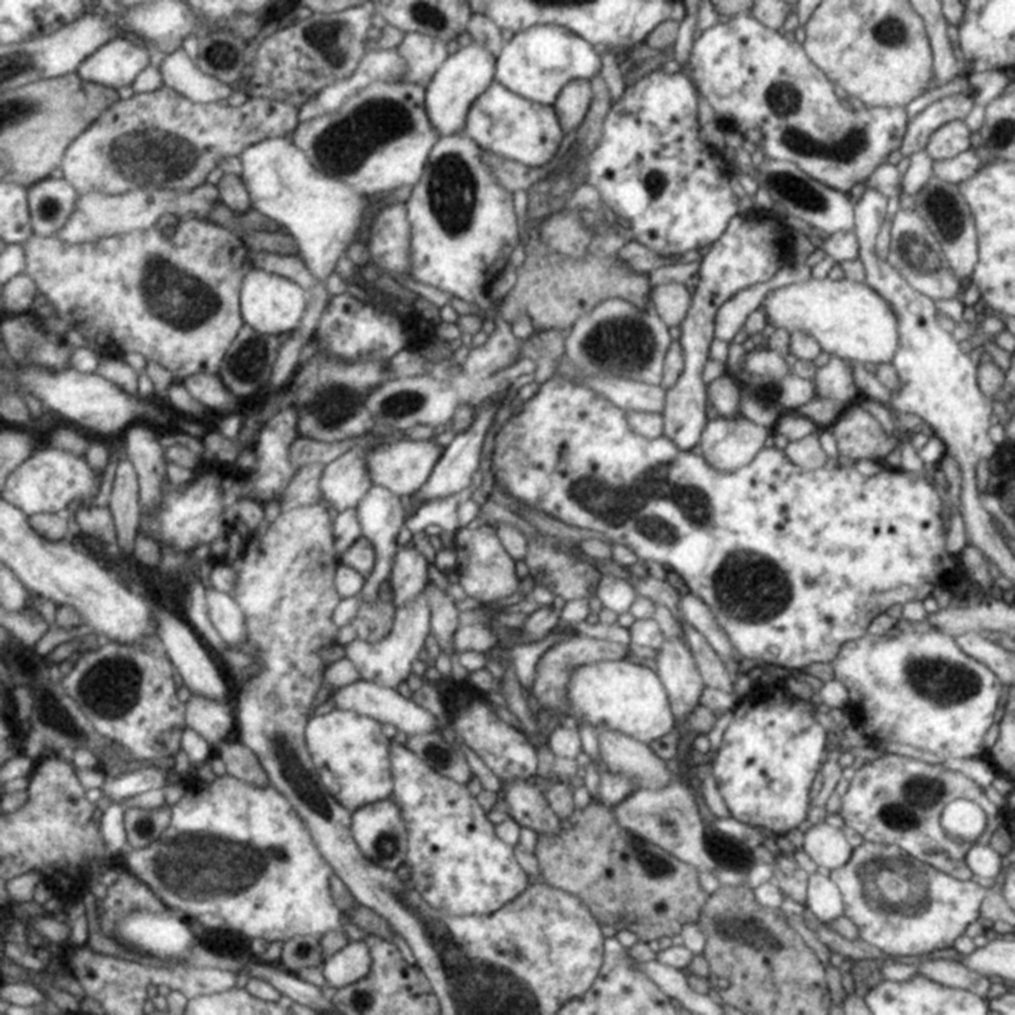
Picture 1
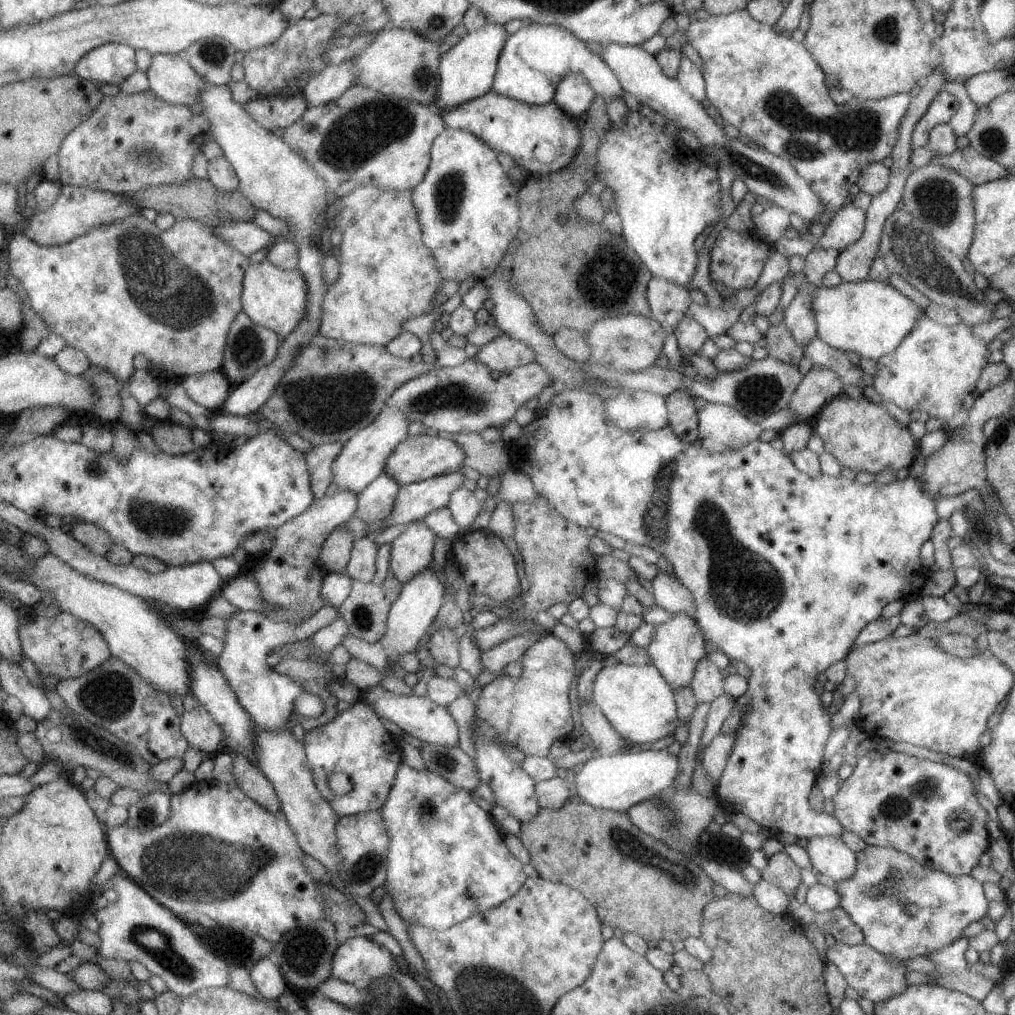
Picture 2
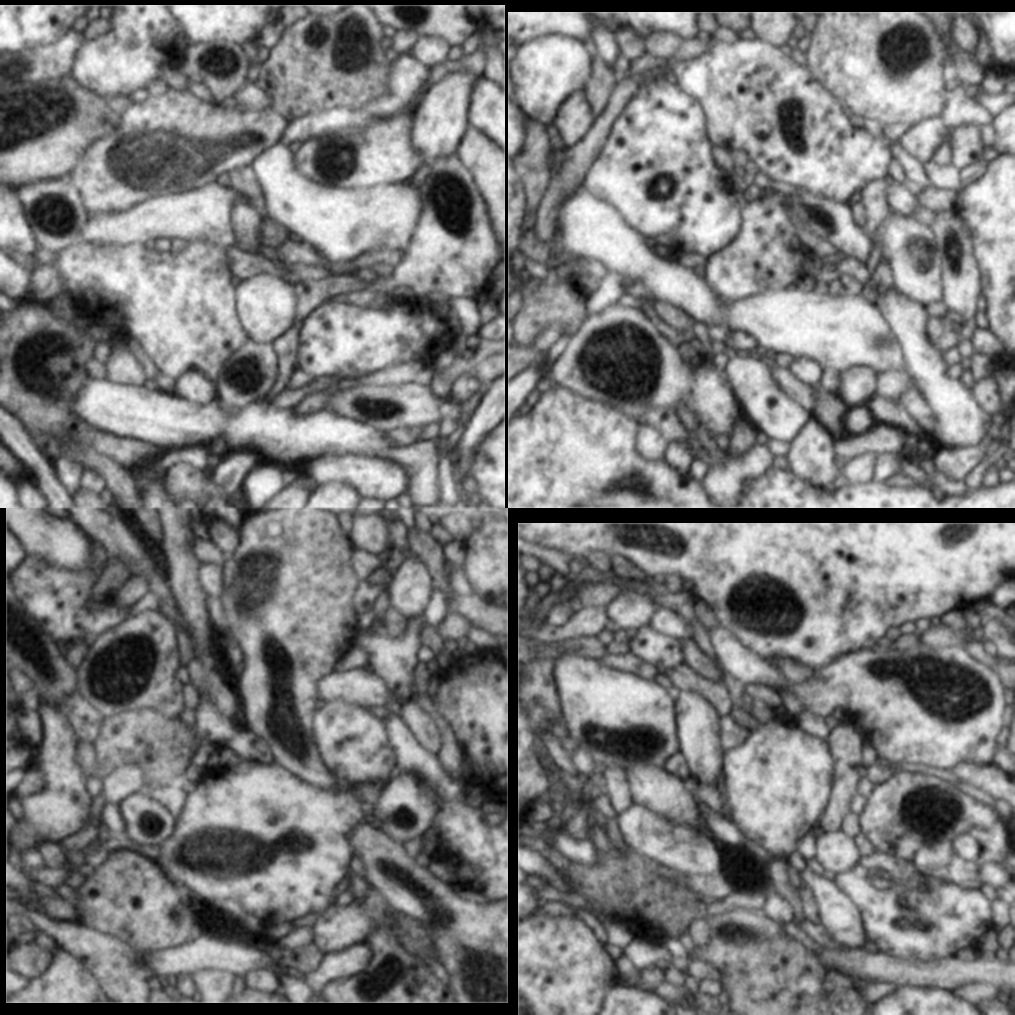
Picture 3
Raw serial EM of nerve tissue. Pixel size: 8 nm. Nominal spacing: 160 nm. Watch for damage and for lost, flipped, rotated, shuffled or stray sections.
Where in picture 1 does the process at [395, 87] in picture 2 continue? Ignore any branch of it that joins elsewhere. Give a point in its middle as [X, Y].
[424, 55]

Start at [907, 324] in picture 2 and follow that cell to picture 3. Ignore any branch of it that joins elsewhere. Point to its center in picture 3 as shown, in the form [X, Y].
[840, 333]

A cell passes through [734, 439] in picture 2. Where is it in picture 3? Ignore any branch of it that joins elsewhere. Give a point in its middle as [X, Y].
[724, 483]

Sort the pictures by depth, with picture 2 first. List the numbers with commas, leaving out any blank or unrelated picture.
2, 1, 3

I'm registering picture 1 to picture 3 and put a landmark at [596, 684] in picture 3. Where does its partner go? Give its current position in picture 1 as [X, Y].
[586, 669]

